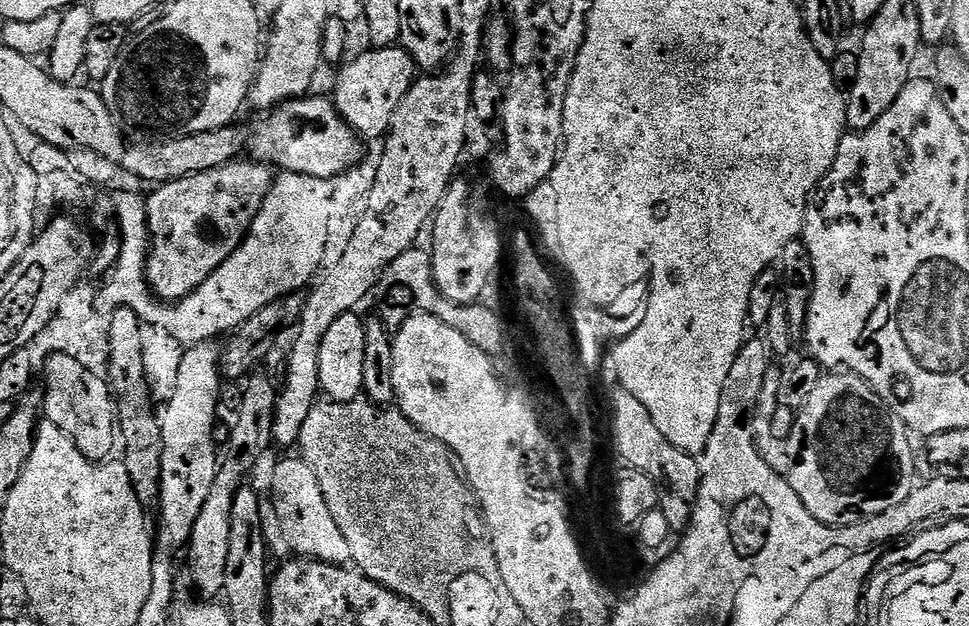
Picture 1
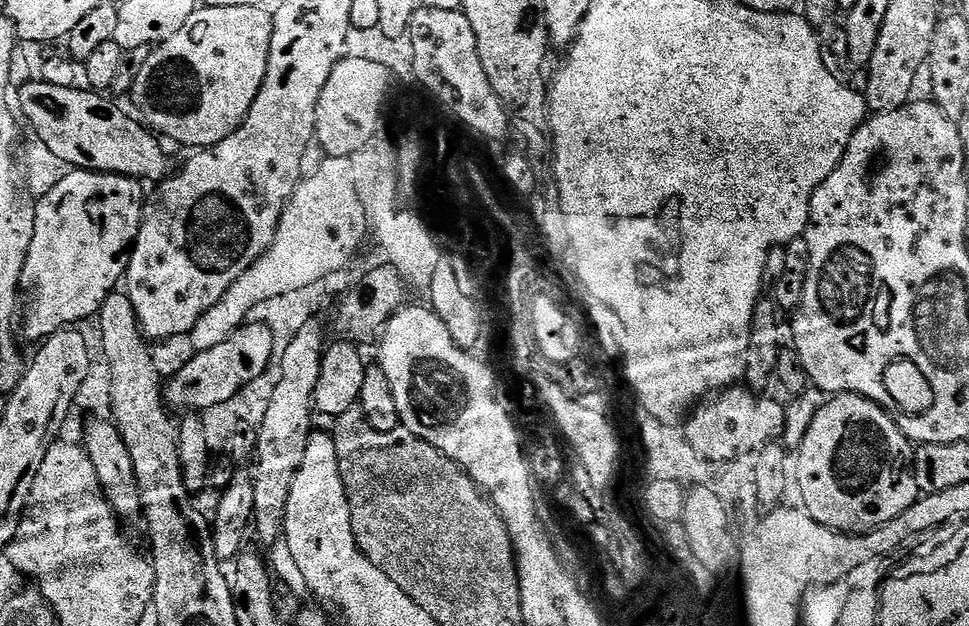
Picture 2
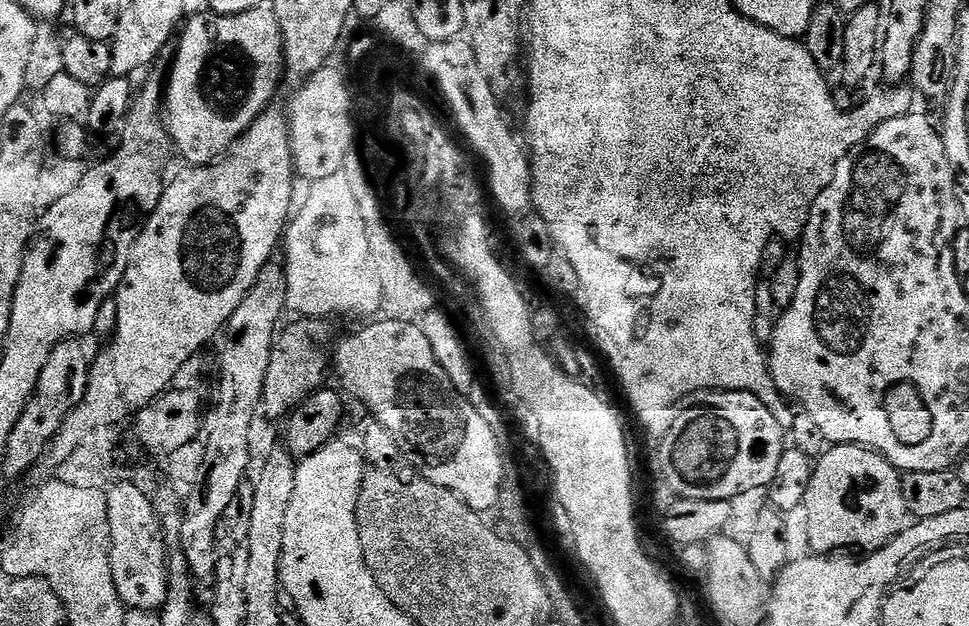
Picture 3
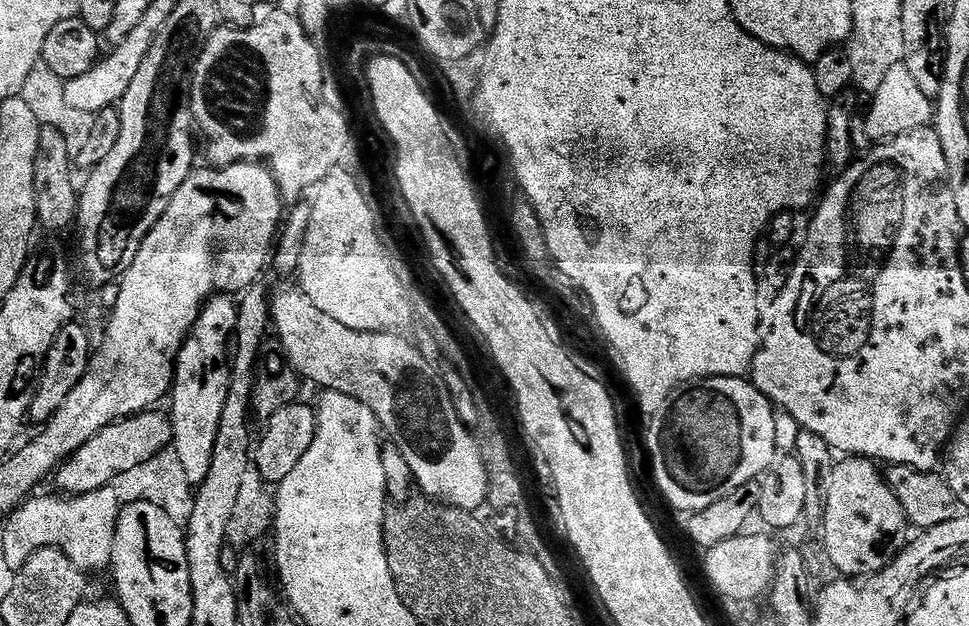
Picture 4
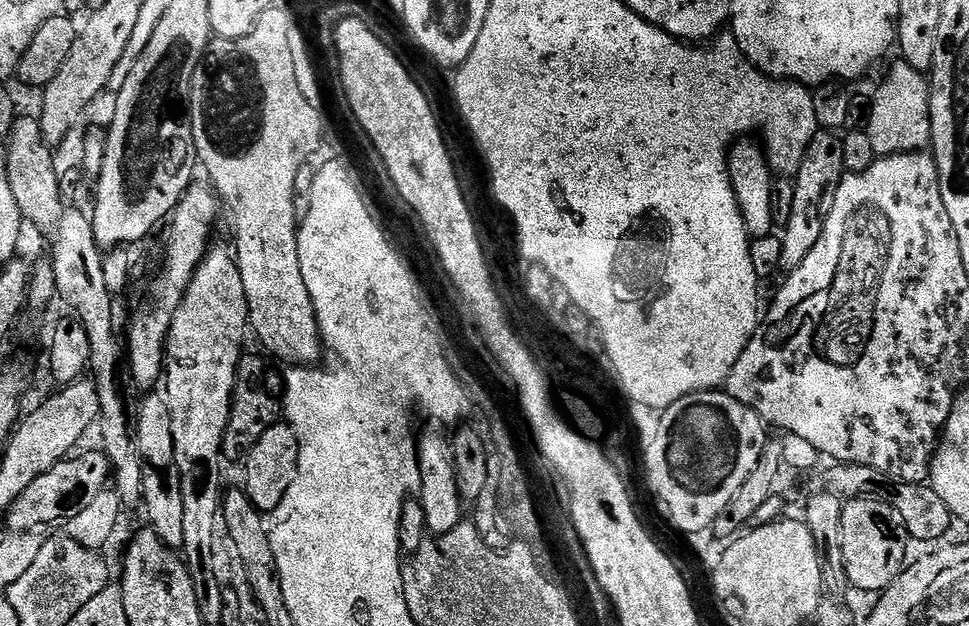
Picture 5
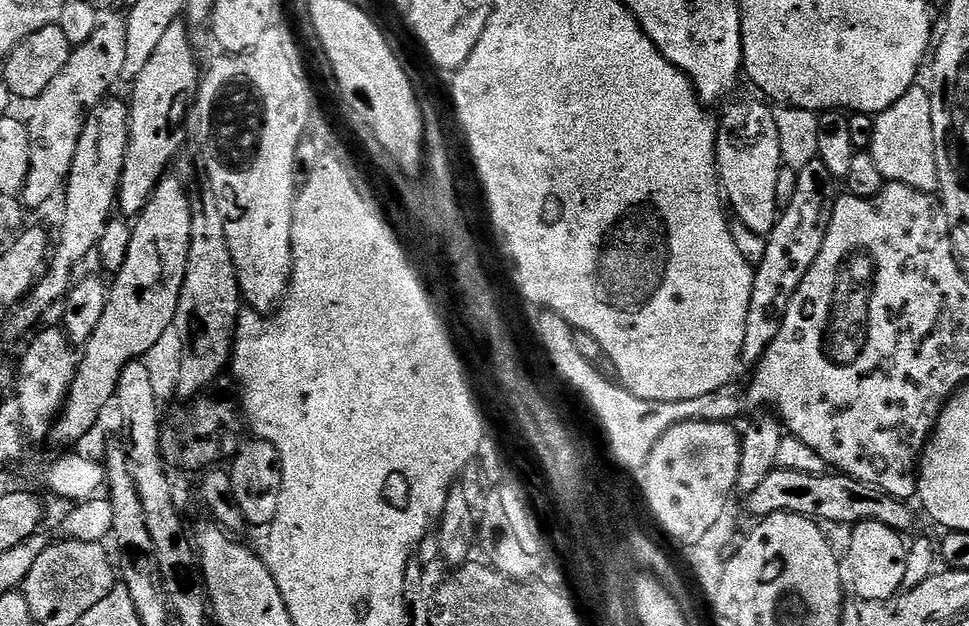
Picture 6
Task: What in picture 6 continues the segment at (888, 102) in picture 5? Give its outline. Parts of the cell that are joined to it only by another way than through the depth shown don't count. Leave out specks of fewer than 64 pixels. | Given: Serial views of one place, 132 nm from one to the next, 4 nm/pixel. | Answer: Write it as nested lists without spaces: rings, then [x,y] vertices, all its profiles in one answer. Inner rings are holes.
[[[915,84],[892,107],[875,117],[872,144],[868,151],[885,181],[908,184],[921,192],[935,193],[938,187],[935,140],[929,91]]]

